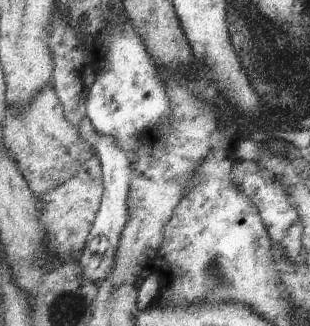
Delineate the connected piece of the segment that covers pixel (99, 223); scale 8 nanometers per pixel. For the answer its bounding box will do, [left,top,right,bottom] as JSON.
[77,116,133,283]

